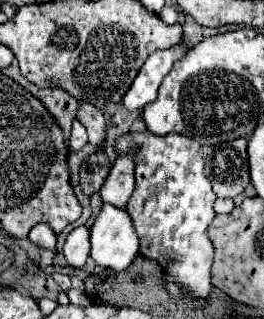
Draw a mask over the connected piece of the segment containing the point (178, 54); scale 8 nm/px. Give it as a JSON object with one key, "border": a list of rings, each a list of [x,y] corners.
{"border":[[[182,40],[180,44],[176,44],[168,50],[152,52],[148,56],[148,60],[144,62],[144,66],[140,68],[138,76],[134,78],[128,94],[124,96],[124,106],[128,110],[142,110],[146,104],[156,100],[156,92],[160,88],[162,78],[170,72],[172,64],[176,60],[186,56],[188,50],[190,50],[190,46],[186,44],[186,40]]]}

